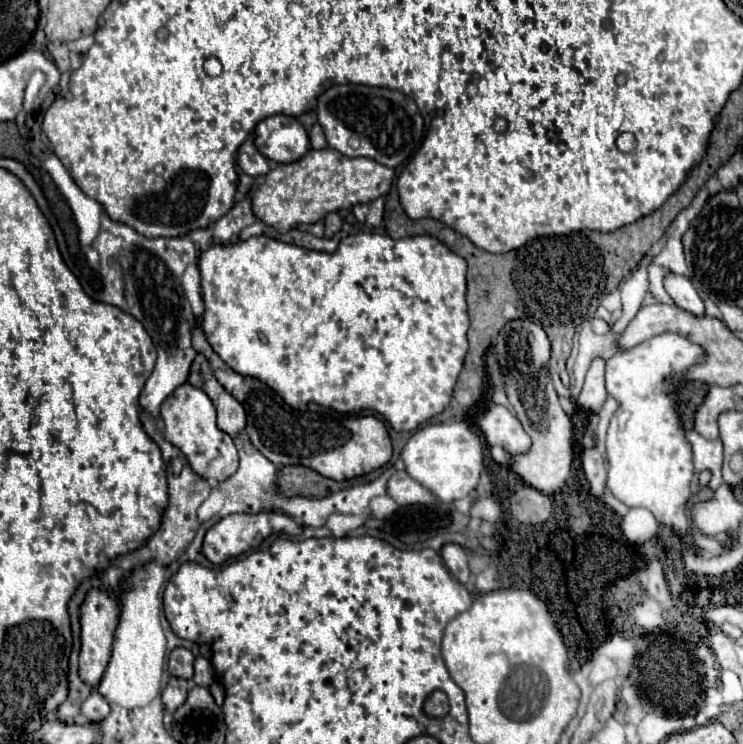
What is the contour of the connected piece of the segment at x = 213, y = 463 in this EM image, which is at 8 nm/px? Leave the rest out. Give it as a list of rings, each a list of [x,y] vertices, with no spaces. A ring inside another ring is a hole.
[[[182,384],[162,404],[160,418],[164,420],[164,438],[182,450],[190,468],[200,478],[214,478],[218,482],[224,482],[234,474],[234,470],[238,470],[238,450],[234,446],[234,440],[216,426],[214,404],[206,394],[202,394],[202,390],[190,384]]]

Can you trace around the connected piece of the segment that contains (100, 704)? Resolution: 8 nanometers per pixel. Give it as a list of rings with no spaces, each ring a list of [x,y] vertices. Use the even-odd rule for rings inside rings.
[[[94,690],[82,704],[82,716],[90,722],[102,722],[108,714],[110,714],[110,706],[102,698],[102,694],[98,694],[98,690]]]

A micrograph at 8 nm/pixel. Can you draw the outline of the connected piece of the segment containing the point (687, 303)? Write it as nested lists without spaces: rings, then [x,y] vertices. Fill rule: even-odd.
[[[668,274],[664,280],[664,288],[678,308],[682,308],[694,316],[704,316],[704,312],[706,312],[704,302],[688,278],[678,276],[678,274]]]

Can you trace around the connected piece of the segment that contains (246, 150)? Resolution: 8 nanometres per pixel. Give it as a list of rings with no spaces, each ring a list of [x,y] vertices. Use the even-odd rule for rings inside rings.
[[[246,140],[240,150],[238,150],[238,166],[242,172],[246,172],[248,176],[264,176],[270,170],[268,160],[256,150],[254,140]]]

